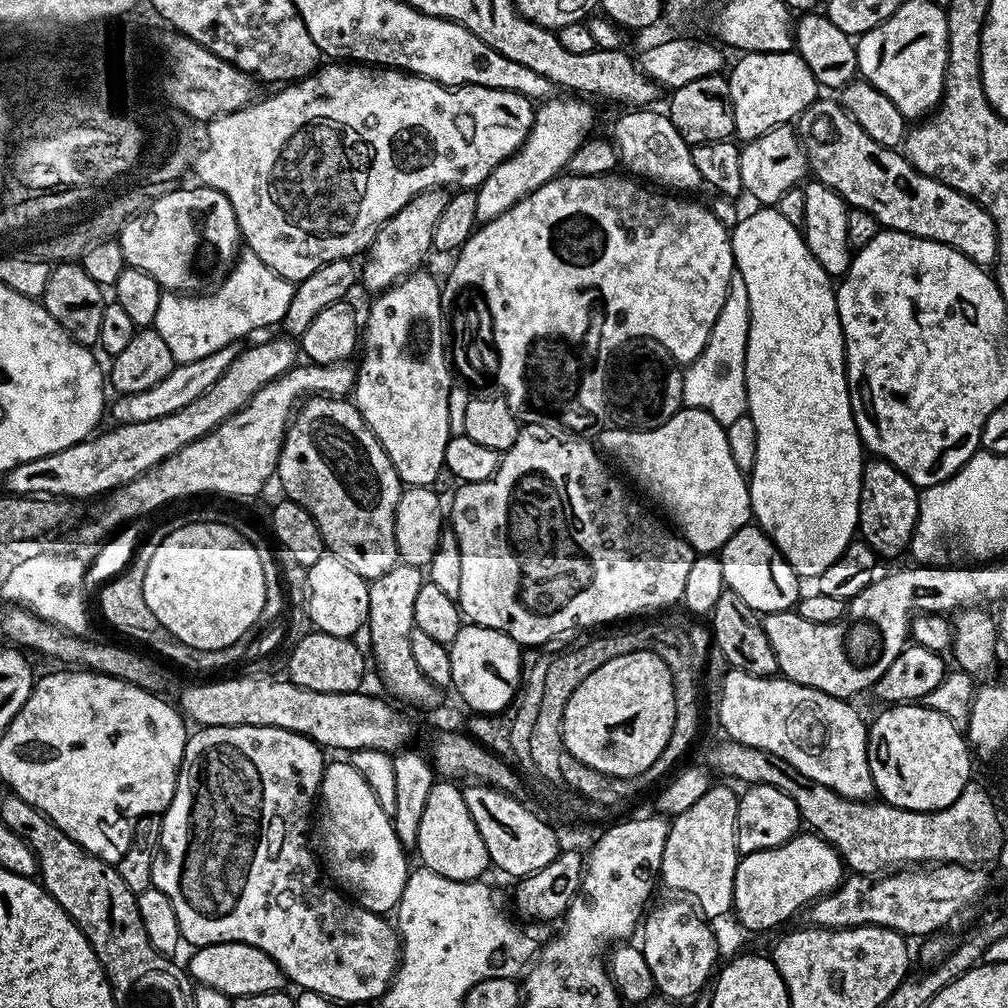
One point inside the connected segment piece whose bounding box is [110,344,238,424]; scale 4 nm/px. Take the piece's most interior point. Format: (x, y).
(185, 384)

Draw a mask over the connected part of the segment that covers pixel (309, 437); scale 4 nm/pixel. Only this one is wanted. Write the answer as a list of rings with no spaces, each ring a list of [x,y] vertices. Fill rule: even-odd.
[[[313,396],[297,408],[284,435],[275,479],[284,487],[283,495],[307,508],[314,522],[318,522],[327,551],[346,562],[346,566],[353,568],[359,576],[370,582],[396,565],[394,512],[402,491],[400,475],[351,399]]]

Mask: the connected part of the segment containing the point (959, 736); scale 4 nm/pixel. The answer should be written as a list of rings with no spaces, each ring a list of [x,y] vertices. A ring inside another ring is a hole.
[[[920,702],[894,704],[883,710],[885,712],[876,721],[872,720],[868,729],[870,774],[873,775],[875,791],[884,795],[881,796],[883,803],[915,812],[937,812],[950,806],[973,779],[974,756],[965,733],[957,724],[950,722],[950,718],[938,714],[938,710],[924,707]]]

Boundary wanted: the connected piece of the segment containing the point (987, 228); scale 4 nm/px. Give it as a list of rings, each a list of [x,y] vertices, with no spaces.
[[[818,98],[805,112],[801,112],[798,117],[798,135],[801,144],[804,145],[804,153],[808,156],[811,175],[819,183],[825,184],[827,188],[838,193],[845,204],[874,214],[881,229],[905,232],[911,236],[921,236],[924,240],[936,240],[939,244],[949,244],[962,255],[970,257],[975,264],[995,265],[998,238],[994,218],[990,218],[987,210],[966,194],[919,172],[908,161],[908,157],[897,149],[887,148],[874,142],[874,138],[870,138],[870,134],[866,134],[866,130],[862,130],[862,126],[854,122],[854,118],[850,118],[850,114],[841,106],[839,99]]]

